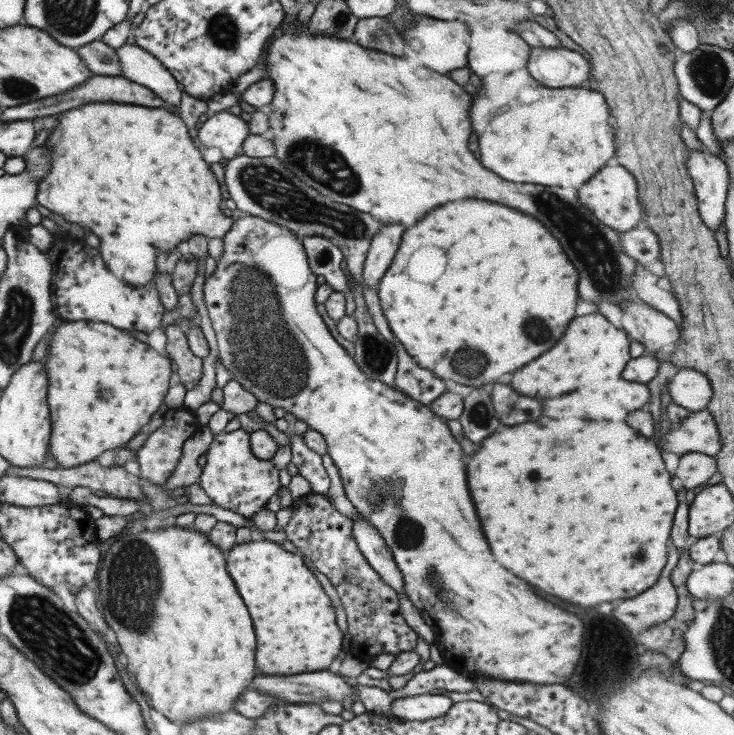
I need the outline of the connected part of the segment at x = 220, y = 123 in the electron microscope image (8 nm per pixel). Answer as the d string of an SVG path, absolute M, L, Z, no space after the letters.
M228 111L212 113L201 128L194 132L199 144L220 148L224 160L242 155L242 142L250 134L248 123Z

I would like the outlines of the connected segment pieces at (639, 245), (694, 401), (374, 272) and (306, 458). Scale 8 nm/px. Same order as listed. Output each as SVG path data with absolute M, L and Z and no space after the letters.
M640 225L633 230L620 232L619 236L624 252L636 259L640 266L660 262L660 242L648 226Z
M680 368L668 384L674 403L691 412L706 410L712 400L712 383L706 375L694 369Z
M398 224L381 226L365 258L363 284L366 287L378 288L386 270L392 265L402 234L404 234L404 226L398 226Z
M289 423L289 426L291 461L298 467L298 474L310 483L312 492L327 497L331 484L330 476L322 465L322 455L304 443L304 435L293 432L294 423Z

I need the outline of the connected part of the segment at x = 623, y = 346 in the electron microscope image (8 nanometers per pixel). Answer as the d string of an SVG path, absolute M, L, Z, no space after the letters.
M602 314L574 318L562 340L532 364L526 364L514 374L512 386L516 392L532 398L556 398L588 386L602 376L620 376L631 359L629 339L624 330L614 328Z

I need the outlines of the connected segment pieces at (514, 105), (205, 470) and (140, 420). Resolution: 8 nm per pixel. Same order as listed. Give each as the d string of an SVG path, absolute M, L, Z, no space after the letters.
M527 69L516 70L509 74L492 73L482 77L482 83L477 87L477 93L472 95L474 106L472 106L472 130L478 132L480 138L480 156L482 156L482 164L492 170L494 174L498 174L500 178L512 182L512 184L530 184L530 188L536 192L536 188L548 187L548 192L556 192L558 188L564 190L576 190L576 219L578 219L578 196L577 190L586 184L600 170L606 166L606 162L614 156L617 147L614 145L615 134L614 129L610 126L608 118L610 118L610 109L606 102L605 96L598 91L582 87L578 88L548 88L540 84Z
M242 429L216 434L206 454L206 465L202 467L198 481L212 503L220 508L238 512L247 519L250 519L254 512L264 509L266 502L281 488L279 471L275 470L274 463L254 456L249 440L250 433Z
M68 322L54 332L56 334L44 359L44 367L48 371L47 401L51 418L49 454L60 468L72 468L96 460L106 450L122 448L150 422L170 388L172 362L146 346L144 338L142 344L110 324Z

